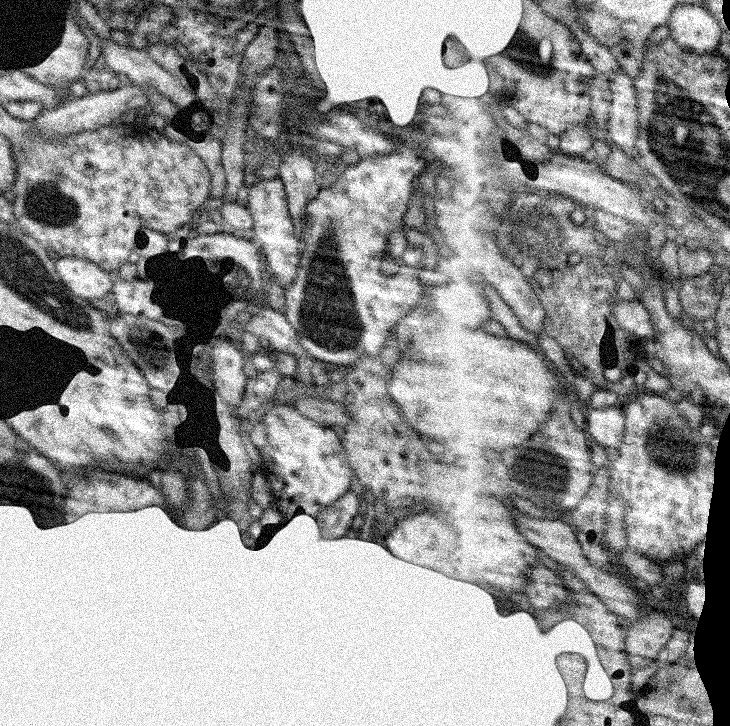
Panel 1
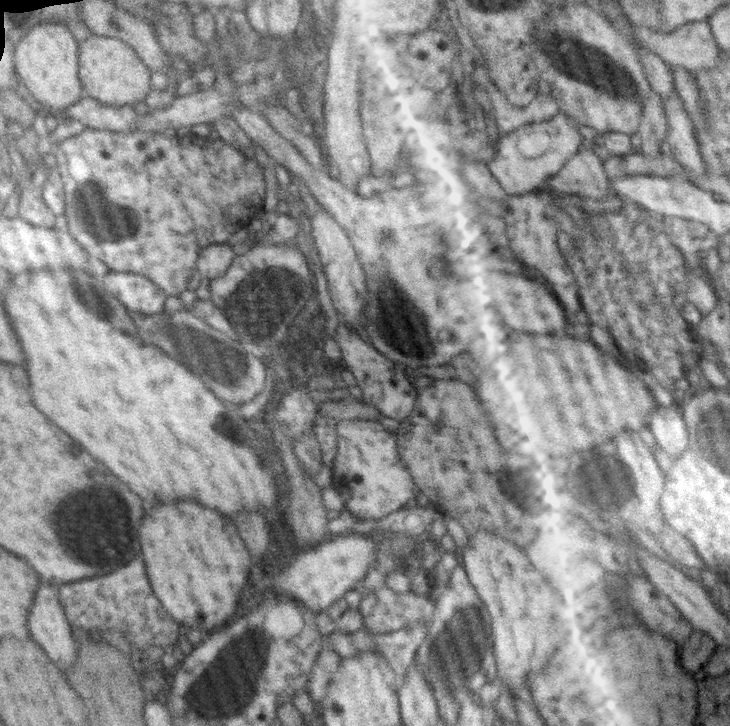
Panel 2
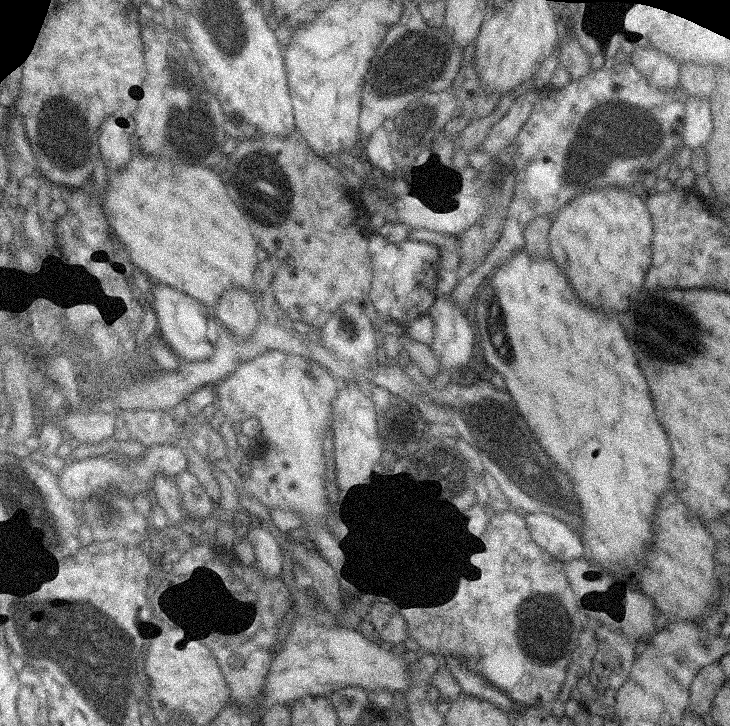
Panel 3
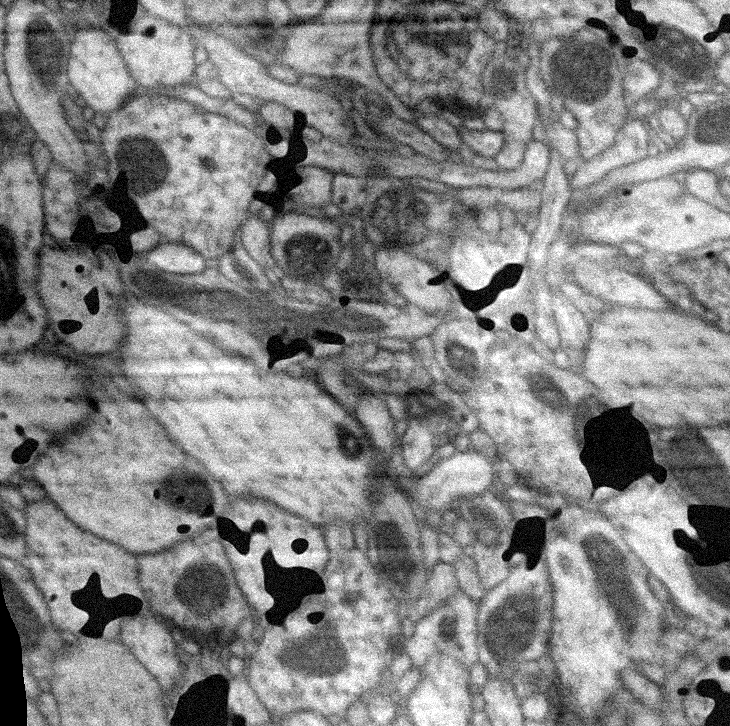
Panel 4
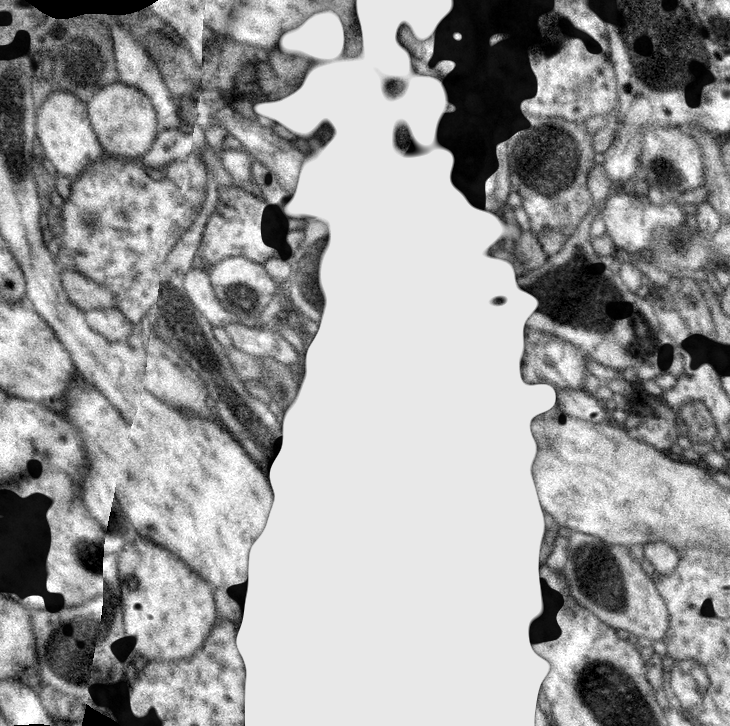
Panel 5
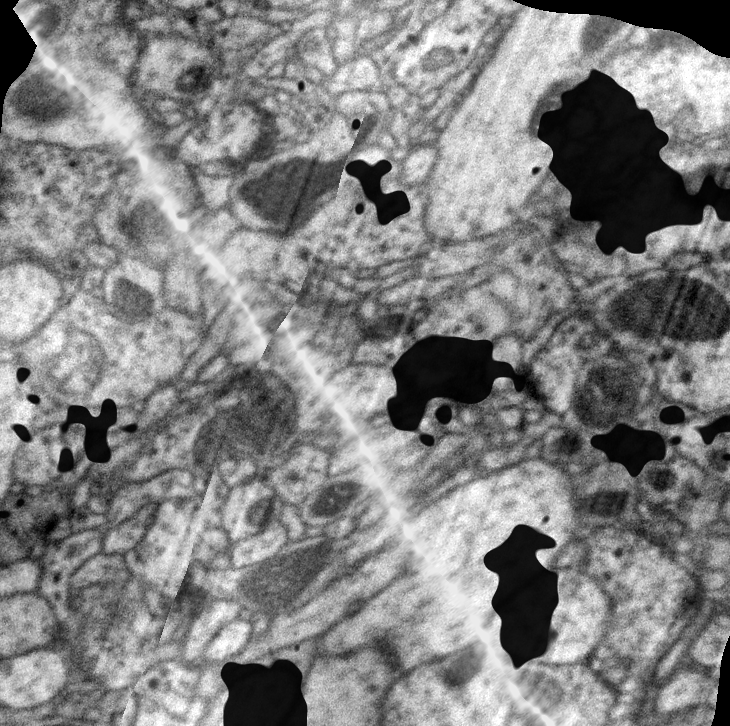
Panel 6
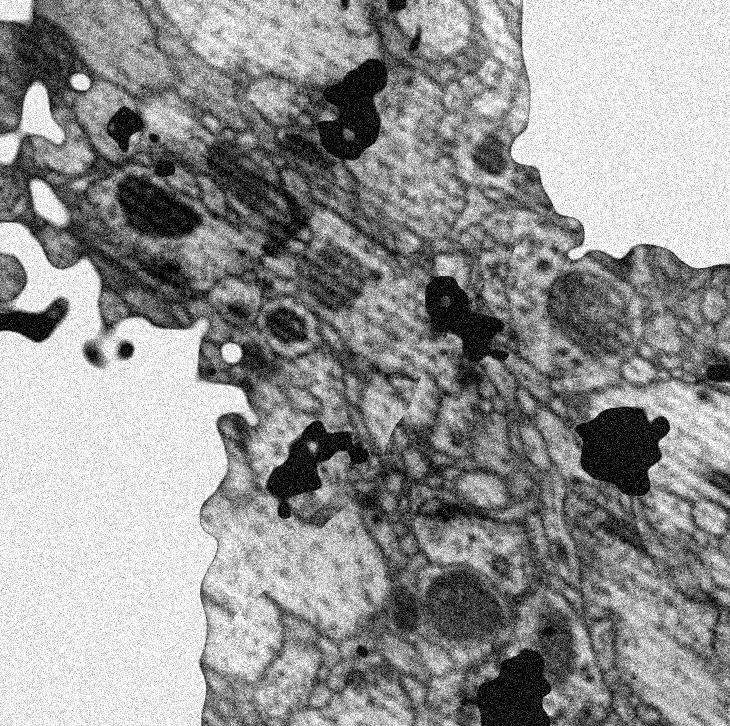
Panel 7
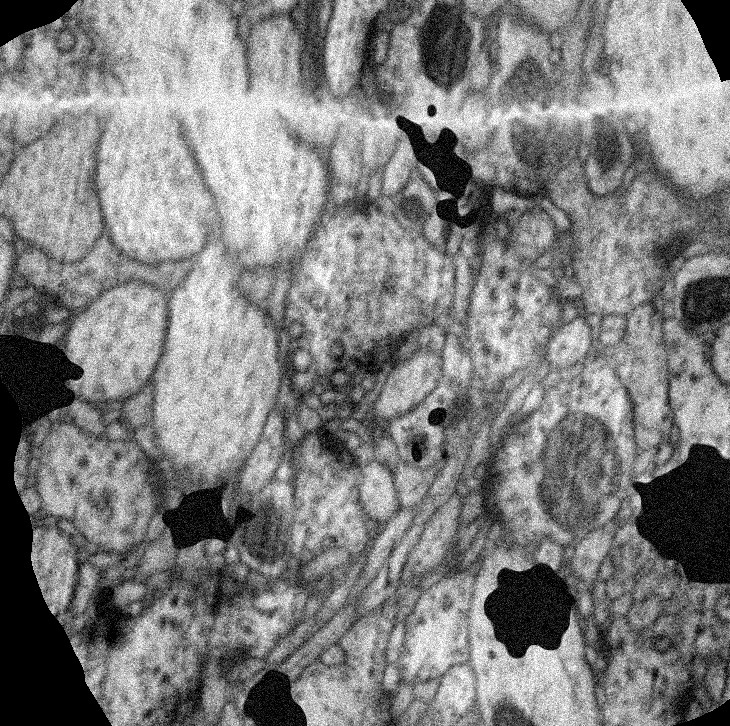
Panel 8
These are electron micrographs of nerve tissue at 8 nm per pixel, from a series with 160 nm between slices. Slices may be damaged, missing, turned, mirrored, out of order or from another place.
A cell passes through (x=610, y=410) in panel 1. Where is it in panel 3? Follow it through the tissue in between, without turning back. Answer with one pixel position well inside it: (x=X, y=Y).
(x=115, y=148)

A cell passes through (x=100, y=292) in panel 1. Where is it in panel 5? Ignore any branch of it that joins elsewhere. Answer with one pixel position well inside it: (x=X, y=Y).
(x=111, y=325)

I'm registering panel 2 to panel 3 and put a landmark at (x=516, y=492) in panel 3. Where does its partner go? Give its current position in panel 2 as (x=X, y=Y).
(x=180, y=318)

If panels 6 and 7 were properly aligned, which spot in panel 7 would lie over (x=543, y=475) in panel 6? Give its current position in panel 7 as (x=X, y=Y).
(x=359, y=559)

